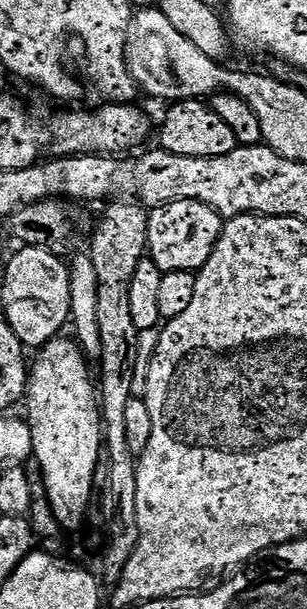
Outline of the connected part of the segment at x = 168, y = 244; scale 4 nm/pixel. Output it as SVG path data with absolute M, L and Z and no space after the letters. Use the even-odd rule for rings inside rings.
M181 199L175 203L164 203L153 208L146 221L145 250L150 251L149 262L159 272L197 272L206 263L214 242L222 231L224 219L208 205L191 199Z

